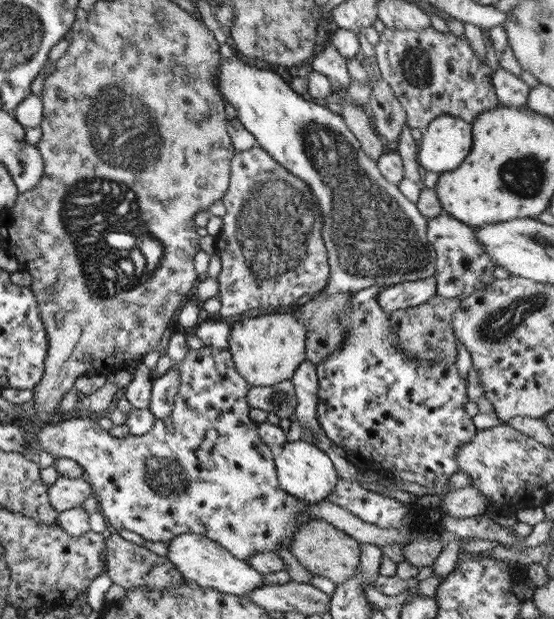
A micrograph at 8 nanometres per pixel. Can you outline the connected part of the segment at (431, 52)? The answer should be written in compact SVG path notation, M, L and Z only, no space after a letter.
M431 25L418 31L394 30L391 27L385 27L379 34L377 42L373 46L374 57L371 63L374 68L372 72L378 73L389 85L397 102L403 106L406 123L410 128L422 130L436 116L441 115L454 116L471 123L477 114L498 105L495 91L489 81L492 76L491 68L473 53L465 35L457 37L450 32L441 33L433 29Z

